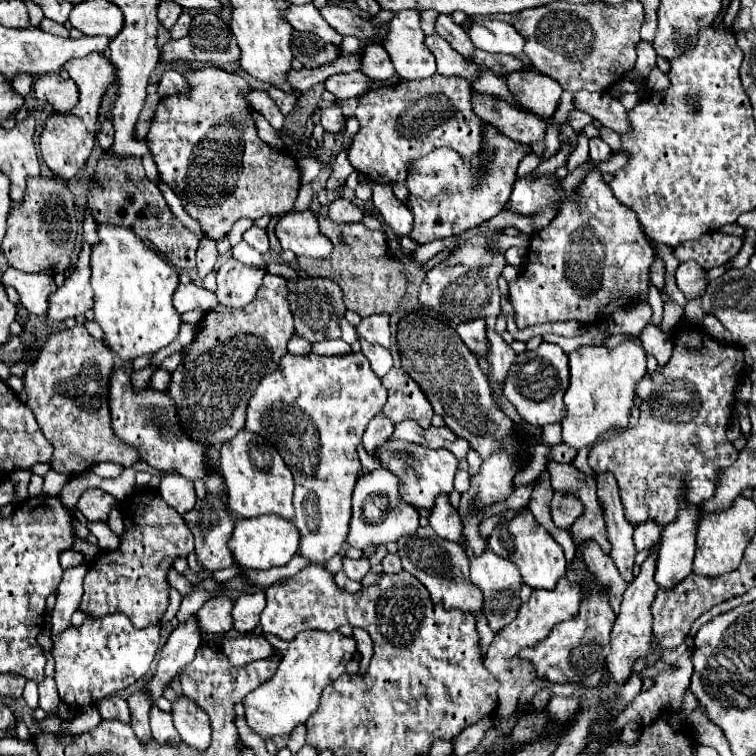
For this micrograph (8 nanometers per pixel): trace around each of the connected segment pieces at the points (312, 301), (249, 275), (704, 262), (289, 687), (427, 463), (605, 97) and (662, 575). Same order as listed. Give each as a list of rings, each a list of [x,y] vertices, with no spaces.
[[[302,277],[300,281],[288,281],[288,301],[294,313],[296,335],[308,339],[310,343],[340,337],[338,321],[344,317],[346,307],[342,303],[342,291],[334,281],[312,279],[312,277]]]
[[[228,259],[224,265],[220,265],[216,275],[218,303],[224,307],[242,309],[254,299],[264,273],[264,269],[248,267],[236,259]]]
[[[706,233],[698,241],[688,241],[674,247],[674,257],[680,263],[696,261],[704,269],[724,265],[732,255],[736,255],[742,247],[742,237],[722,235],[722,233]]]
[[[302,631],[296,635],[280,653],[280,663],[274,677],[244,697],[242,703],[248,727],[266,741],[274,737],[290,737],[298,725],[304,725],[308,717],[316,713],[320,707],[322,689],[328,687],[328,681],[336,681],[344,673],[346,663],[354,653],[356,641],[338,631]]]
[[[390,437],[390,441],[384,441],[384,445],[380,445],[374,459],[380,461],[382,467],[390,473],[396,473],[396,477],[400,479],[400,497],[404,497],[404,501],[408,501],[408,505],[416,509],[430,511],[440,493],[454,491],[452,481],[458,469],[458,459],[448,449],[428,449],[424,445]]]
[[[580,91],[574,97],[576,97],[576,101],[574,101],[576,109],[590,113],[604,127],[614,129],[618,135],[628,131],[628,111],[622,107],[620,101],[612,99],[608,93]]]
[[[680,501],[680,513],[676,521],[662,529],[654,577],[660,589],[672,589],[692,573],[698,521],[700,507],[690,507]]]

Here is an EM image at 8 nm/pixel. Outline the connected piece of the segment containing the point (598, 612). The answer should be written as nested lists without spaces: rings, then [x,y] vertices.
[[[578,553],[574,559],[574,571],[568,571],[566,577],[572,583],[578,583],[582,587],[580,575],[584,575],[588,579],[590,589],[592,589],[592,597],[582,599],[582,605],[580,605],[576,619],[570,619],[570,621],[556,625],[556,629],[552,629],[552,633],[544,641],[538,641],[534,647],[526,647],[520,651],[520,659],[526,659],[534,665],[538,679],[544,679],[550,683],[562,681],[562,683],[582,685],[594,671],[604,667],[604,661],[610,653],[610,631],[612,631],[612,623],[614,623],[616,615],[614,615],[612,607],[608,605],[608,597],[600,595],[598,587],[588,577],[588,571],[586,571],[584,563],[580,561],[580,553]]]

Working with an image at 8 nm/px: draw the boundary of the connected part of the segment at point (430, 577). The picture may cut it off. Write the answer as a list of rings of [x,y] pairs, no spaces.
[[[422,527],[416,533],[402,537],[398,545],[400,545],[398,555],[402,559],[404,571],[420,579],[420,583],[430,591],[430,597],[434,603],[442,605],[444,609],[482,611],[484,597],[468,577],[468,557],[464,547],[436,537],[436,533],[432,533],[432,527]]]

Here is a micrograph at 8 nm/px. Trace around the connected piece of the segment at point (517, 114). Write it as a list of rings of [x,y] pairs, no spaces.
[[[472,93],[474,113],[488,125],[500,129],[512,141],[520,141],[522,145],[532,145],[536,141],[544,141],[546,121],[534,117],[532,113],[524,113],[510,105],[508,101],[500,101],[494,97],[480,97]]]

